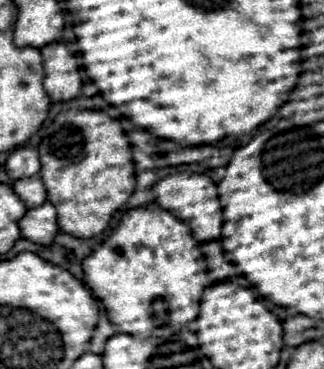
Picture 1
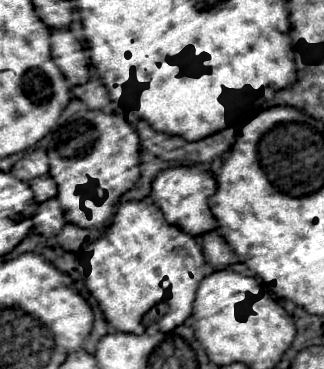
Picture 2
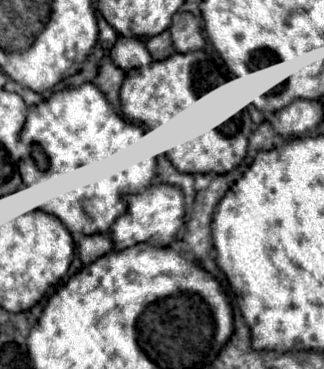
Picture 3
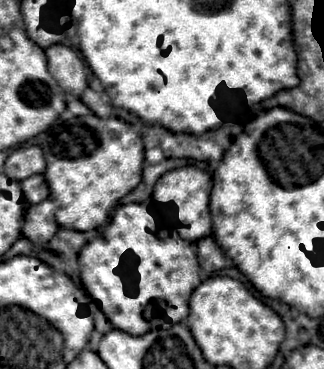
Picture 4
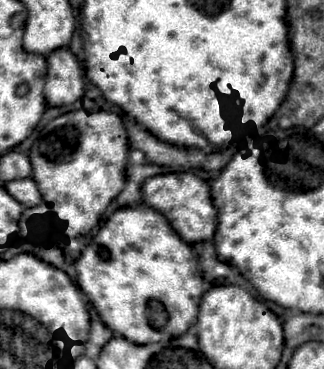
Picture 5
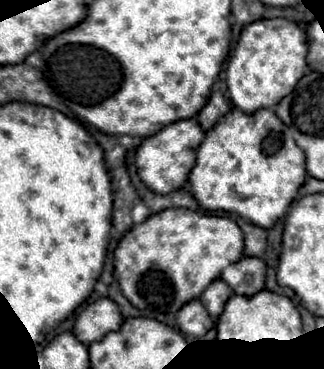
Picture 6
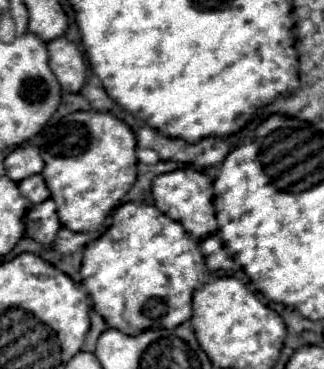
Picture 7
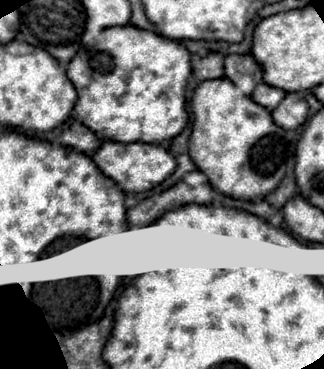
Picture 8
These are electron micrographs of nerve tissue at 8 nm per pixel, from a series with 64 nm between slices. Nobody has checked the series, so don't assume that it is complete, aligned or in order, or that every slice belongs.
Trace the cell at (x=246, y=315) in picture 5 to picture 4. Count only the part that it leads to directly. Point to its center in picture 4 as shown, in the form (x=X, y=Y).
(x=233, y=329)

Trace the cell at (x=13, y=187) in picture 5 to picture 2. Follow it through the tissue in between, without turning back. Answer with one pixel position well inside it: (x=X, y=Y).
(x=45, y=189)

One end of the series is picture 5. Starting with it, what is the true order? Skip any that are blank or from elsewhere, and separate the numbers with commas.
5, 1, 6, 8, 7, 4, 3, 2

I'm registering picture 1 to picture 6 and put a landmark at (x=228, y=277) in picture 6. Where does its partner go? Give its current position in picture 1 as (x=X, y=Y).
(x=45, y=208)

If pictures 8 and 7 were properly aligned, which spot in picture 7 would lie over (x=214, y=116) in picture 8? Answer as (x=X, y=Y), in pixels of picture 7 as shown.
(x=91, y=199)

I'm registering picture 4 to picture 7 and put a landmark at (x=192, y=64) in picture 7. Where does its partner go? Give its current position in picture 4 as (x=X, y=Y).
(x=194, y=64)

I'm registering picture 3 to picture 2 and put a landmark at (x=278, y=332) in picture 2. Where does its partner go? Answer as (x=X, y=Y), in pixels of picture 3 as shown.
(x=14, y=296)

